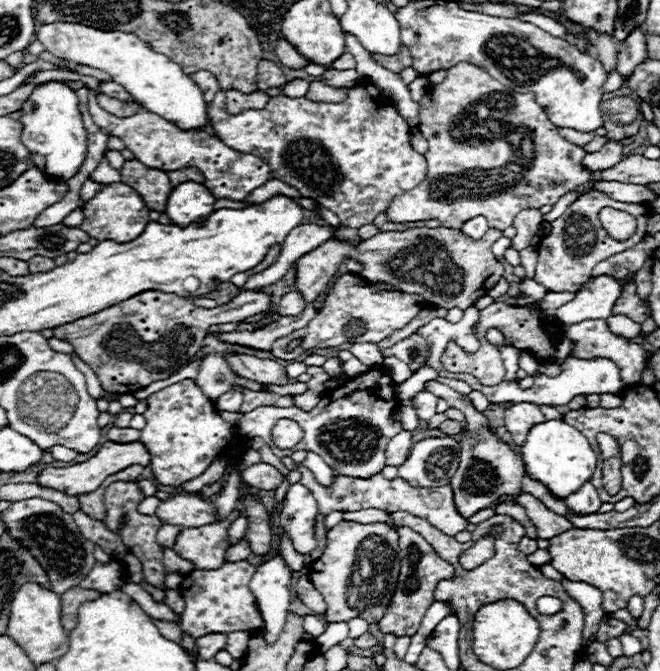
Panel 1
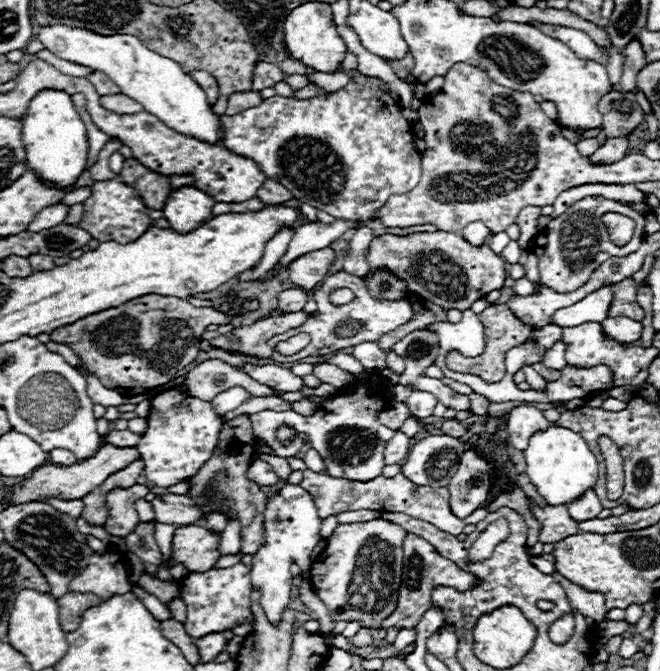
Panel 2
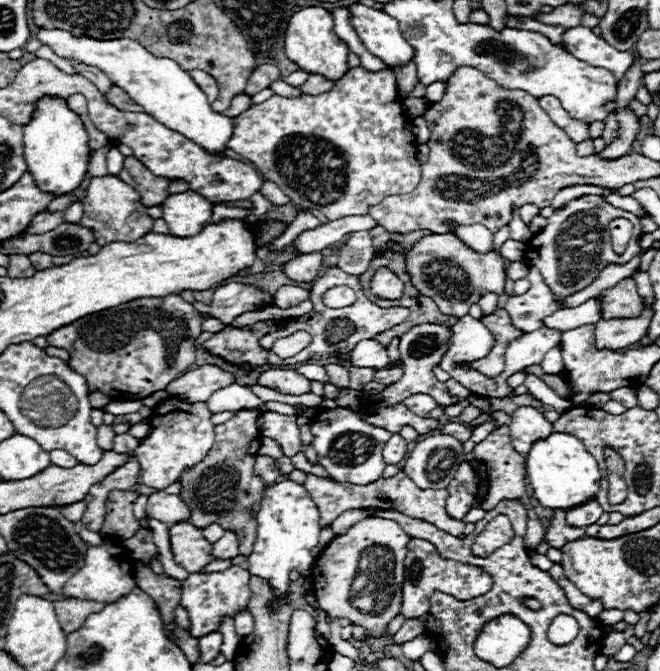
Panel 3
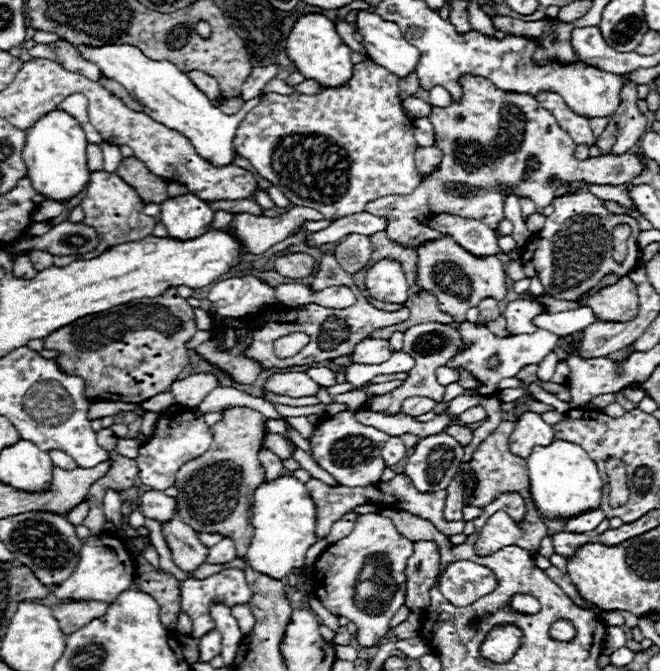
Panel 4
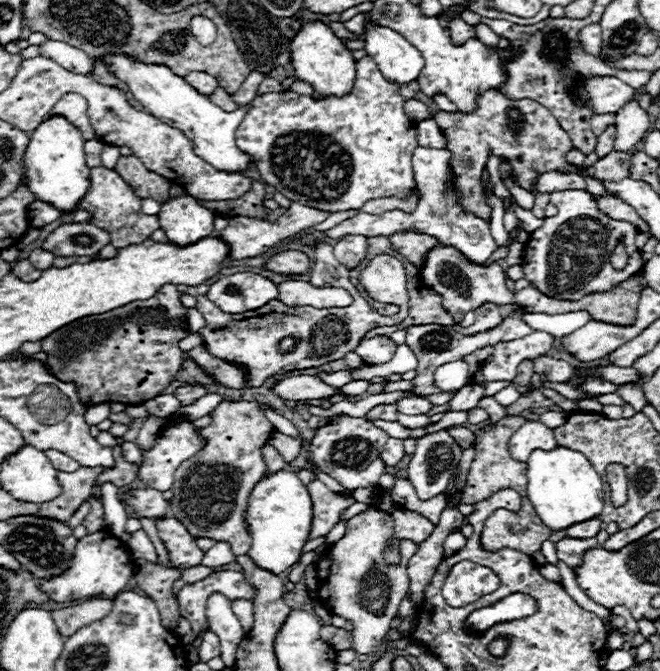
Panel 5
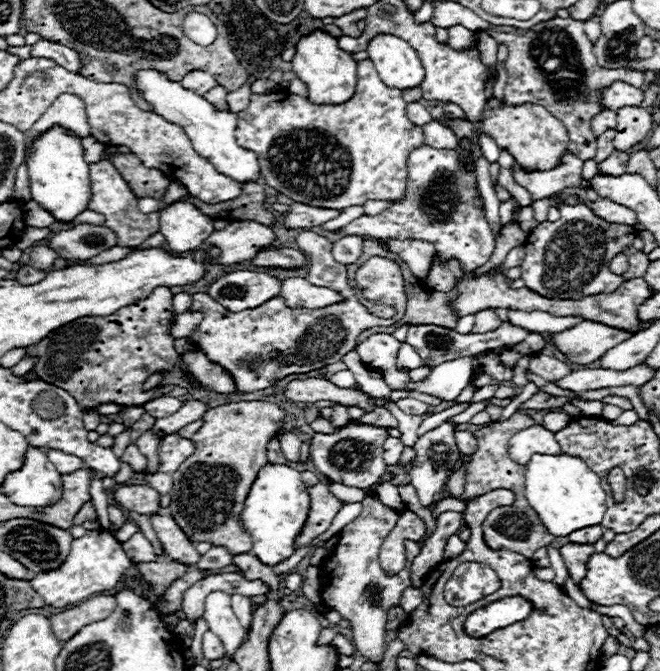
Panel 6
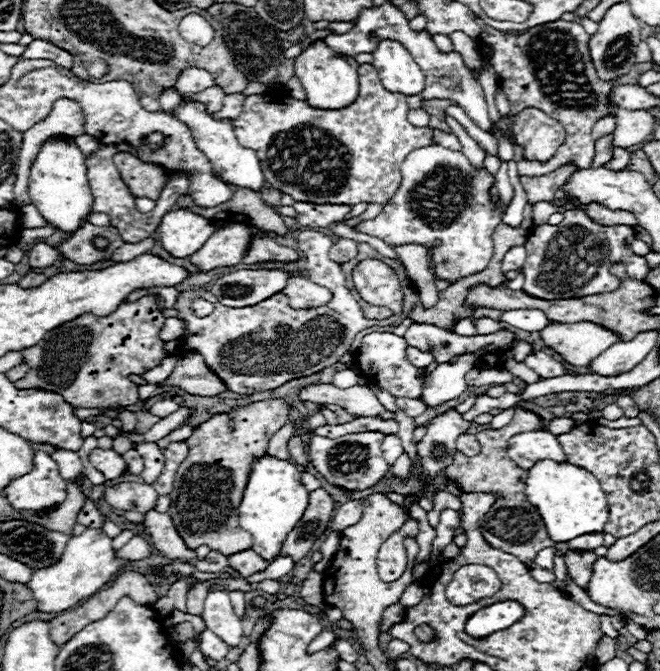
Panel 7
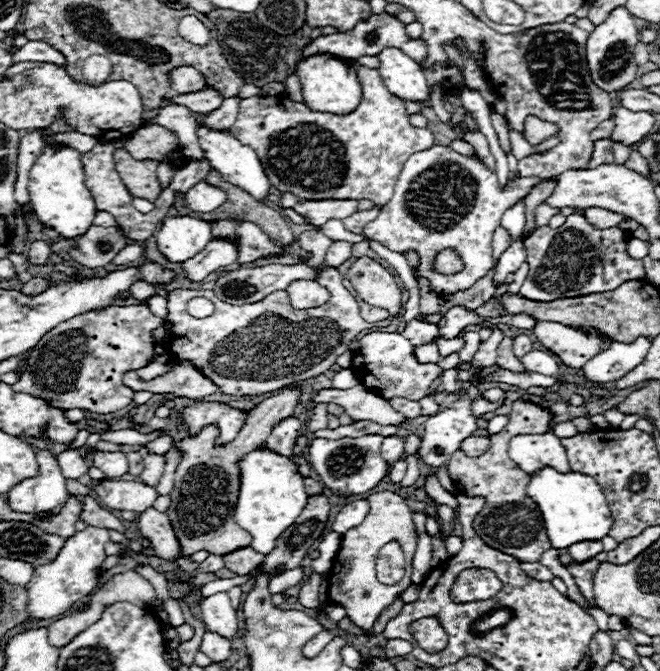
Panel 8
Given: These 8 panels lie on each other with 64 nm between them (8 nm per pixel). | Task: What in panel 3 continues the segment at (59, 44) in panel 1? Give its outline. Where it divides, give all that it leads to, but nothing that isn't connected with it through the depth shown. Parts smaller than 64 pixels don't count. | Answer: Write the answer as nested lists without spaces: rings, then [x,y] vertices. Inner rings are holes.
[[[44,30],[36,34],[36,38],[50,46],[58,56],[66,60],[80,60],[82,64],[96,64],[116,86],[120,86],[136,104],[144,108],[154,120],[160,120],[166,128],[180,132],[194,140],[194,144],[202,146],[210,154],[224,154],[228,148],[228,140],[234,132],[234,120],[224,116],[206,100],[206,94],[194,84],[188,72],[184,72],[174,60],[156,58],[148,50],[144,50],[136,40],[120,38],[120,40],[92,40],[92,38],[74,38],[64,30]]]

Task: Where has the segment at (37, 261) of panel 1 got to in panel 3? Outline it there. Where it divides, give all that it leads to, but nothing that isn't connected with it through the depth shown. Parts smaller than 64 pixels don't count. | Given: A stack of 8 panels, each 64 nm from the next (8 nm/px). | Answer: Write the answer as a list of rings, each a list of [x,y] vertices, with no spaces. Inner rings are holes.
[[[34,252],[30,254],[30,260],[32,260],[32,266],[36,270],[46,270],[46,268],[52,268],[52,256],[50,254],[44,254],[44,252]]]

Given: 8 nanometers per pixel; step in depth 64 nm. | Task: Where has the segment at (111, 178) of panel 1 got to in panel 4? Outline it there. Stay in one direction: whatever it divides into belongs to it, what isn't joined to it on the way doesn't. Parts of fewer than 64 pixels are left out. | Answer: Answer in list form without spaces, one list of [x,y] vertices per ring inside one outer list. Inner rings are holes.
[[[88,144],[86,152],[88,152],[88,168],[90,168],[90,172],[94,172],[94,170],[104,170],[104,168],[102,168],[102,150],[100,150],[100,146]]]

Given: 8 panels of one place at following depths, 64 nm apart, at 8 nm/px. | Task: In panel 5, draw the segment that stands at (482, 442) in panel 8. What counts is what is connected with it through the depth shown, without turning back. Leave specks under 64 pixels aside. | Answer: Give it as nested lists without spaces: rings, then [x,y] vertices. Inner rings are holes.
[[[452,426],[450,432],[452,432],[452,438],[456,440],[456,444],[460,444],[462,450],[466,450],[466,448],[470,448],[474,444],[474,434],[468,428],[464,428],[464,426]]]

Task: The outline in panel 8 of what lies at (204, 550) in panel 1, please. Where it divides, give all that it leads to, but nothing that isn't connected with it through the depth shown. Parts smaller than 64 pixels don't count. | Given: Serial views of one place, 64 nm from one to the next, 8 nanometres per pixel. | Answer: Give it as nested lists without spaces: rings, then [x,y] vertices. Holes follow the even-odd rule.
[[[146,508],[136,518],[138,532],[142,538],[150,542],[158,558],[174,560],[180,554],[180,544],[176,540],[176,534],[172,532],[172,524],[164,512],[158,512],[154,508]]]

